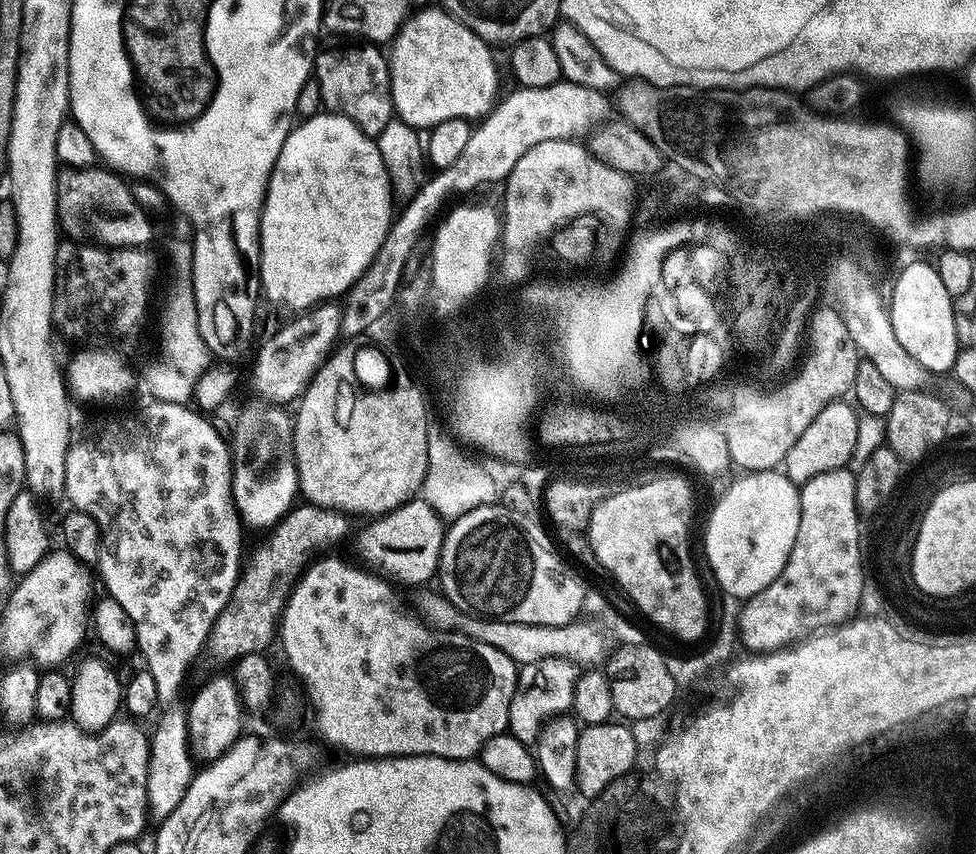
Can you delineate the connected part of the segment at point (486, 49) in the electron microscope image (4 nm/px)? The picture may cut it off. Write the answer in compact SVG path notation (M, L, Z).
M427 6L415 11L400 25L390 47L392 107L399 120L411 128L430 130L438 122L450 122L450 118L476 122L487 116L497 103L496 91L500 88L500 76L496 73L493 49L482 37L474 34L442 7Z

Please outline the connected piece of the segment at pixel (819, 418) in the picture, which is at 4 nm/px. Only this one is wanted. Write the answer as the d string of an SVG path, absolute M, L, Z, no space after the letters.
M837 398L825 405L817 416L812 417L810 426L791 446L782 463L782 471L793 484L799 486L818 474L845 467L856 448L856 439L860 436L860 424L856 421L858 412L847 399Z

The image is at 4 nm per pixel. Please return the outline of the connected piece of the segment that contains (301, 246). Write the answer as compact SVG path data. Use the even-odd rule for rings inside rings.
M324 110L317 115L301 119L289 132L278 154L276 164L272 168L272 175L268 177L264 205L260 209L260 287L263 299L268 299L270 303L277 304L280 308L289 308L292 314L301 314L324 304L325 301L335 301L340 295L343 297L355 284L357 278L371 266L382 242L388 237L388 229L392 227L394 219L392 196L394 197L393 181L388 177L386 166L382 162L382 154L373 137L358 130L358 126L350 122L350 118L340 116L336 112Z

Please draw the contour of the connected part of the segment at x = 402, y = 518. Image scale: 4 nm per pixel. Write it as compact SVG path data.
M409 498L400 507L385 511L373 520L376 521L366 525L360 532L360 550L376 567L373 569L404 584L424 584L431 576L433 579L437 575L446 524L427 501Z

